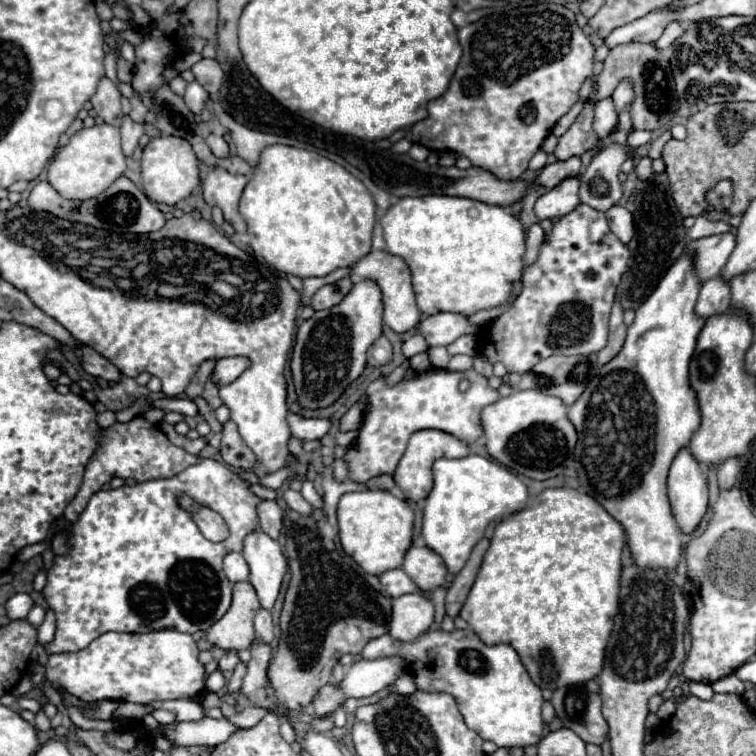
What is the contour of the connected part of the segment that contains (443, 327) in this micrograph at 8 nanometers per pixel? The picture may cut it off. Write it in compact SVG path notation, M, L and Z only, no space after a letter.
M437 313L437 315L425 317L419 323L417 331L425 337L429 347L437 347L437 345L449 345L465 333L473 333L473 327L465 315Z

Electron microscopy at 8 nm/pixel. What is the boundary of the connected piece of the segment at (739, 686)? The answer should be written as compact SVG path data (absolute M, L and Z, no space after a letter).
M735 675L723 677L721 681L711 683L711 687L713 687L713 691L715 691L715 693L735 693L735 695L741 695L741 693L745 691L743 681L739 681Z

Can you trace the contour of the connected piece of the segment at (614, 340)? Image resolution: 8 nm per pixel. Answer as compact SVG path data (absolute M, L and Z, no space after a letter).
M615 303L611 311L611 321L609 321L609 343L605 349L599 351L599 359L597 359L599 365L605 365L621 351L625 343L625 335L627 335L627 327L623 325L623 309L621 305Z

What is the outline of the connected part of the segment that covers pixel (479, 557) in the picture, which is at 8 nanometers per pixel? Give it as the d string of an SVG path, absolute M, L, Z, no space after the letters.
M481 539L475 545L475 549L473 549L471 557L467 559L465 567L455 575L451 587L447 589L447 615L449 617L457 617L459 615L459 611L461 611L465 599L467 599L467 593L469 593L473 581L475 581L475 575L477 575L477 571L481 567L481 561L483 561L483 555L485 555L487 547L489 547L487 539Z

